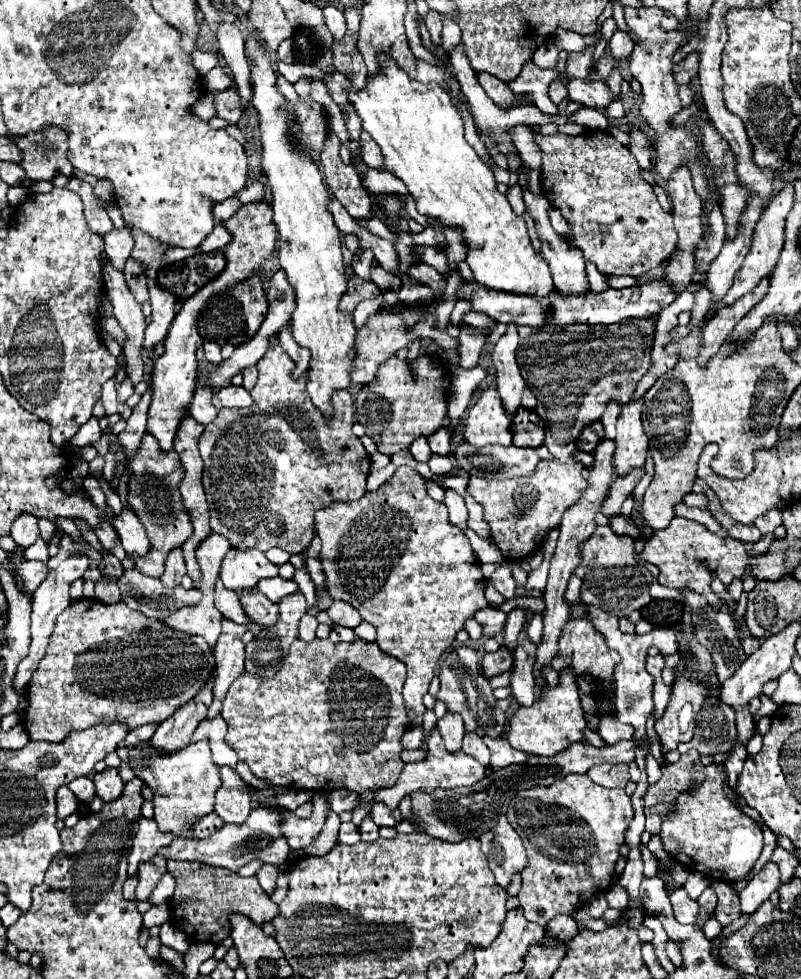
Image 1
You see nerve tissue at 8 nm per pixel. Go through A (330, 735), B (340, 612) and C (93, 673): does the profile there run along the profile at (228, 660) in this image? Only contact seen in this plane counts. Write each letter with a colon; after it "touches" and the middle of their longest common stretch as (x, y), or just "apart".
A: touches (227, 692)
B: apart
C: touches (214, 661)

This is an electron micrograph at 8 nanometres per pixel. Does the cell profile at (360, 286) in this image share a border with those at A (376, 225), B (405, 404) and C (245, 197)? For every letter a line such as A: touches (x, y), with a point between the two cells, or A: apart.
A: apart
B: apart
C: apart

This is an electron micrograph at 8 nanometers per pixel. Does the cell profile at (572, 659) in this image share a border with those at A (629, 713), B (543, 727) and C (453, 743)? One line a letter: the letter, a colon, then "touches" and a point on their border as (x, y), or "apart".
A: touches (607, 647)
B: touches (571, 667)
C: apart

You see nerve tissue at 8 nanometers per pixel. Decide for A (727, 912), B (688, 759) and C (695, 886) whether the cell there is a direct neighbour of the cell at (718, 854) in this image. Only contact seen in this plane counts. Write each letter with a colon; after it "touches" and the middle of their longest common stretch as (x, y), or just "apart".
A: touches (720, 879)
B: touches (678, 795)
C: touches (701, 873)

